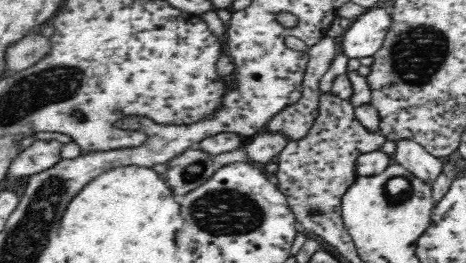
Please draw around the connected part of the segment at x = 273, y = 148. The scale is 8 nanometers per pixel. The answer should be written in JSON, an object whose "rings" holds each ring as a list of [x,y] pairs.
{"rings":[[[266,130],[258,133],[256,136],[245,140],[244,145],[248,152],[246,162],[265,166],[274,157],[278,157],[290,141],[291,138],[280,132],[268,132]]]}

